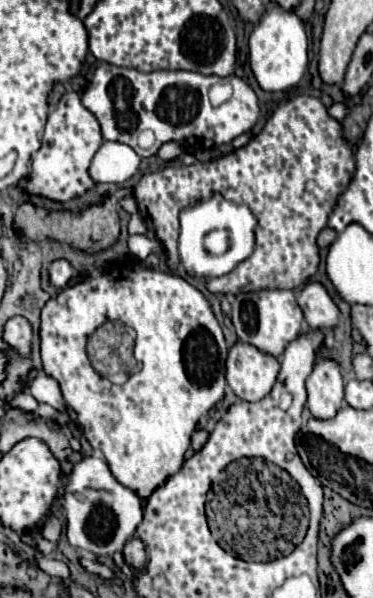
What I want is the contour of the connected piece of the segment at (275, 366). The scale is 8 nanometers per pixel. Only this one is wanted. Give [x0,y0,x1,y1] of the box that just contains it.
[225,344,279,400]

